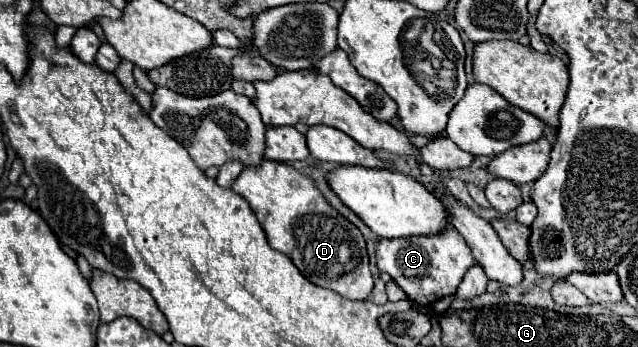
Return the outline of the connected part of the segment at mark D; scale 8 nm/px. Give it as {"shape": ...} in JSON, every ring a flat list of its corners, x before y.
{"shape":[[265,159,261,163,261,167,243,169,243,173,235,179,231,189,235,193,239,193,249,203,249,207,253,209,257,221,265,229,269,245,273,249,285,253,295,263,295,267,311,283,315,283,319,287,333,289,341,297,353,299,353,301,355,299,363,301,363,299,367,299,371,295,371,291,373,291,373,275,369,271,369,255,367,255,367,243,365,243,363,233,327,203,327,199,315,187,315,183,313,183,313,179,309,175,299,173,297,169,293,169,287,163,275,163,275,161]]}

